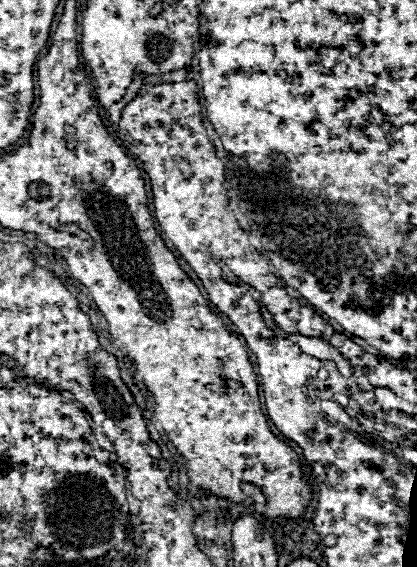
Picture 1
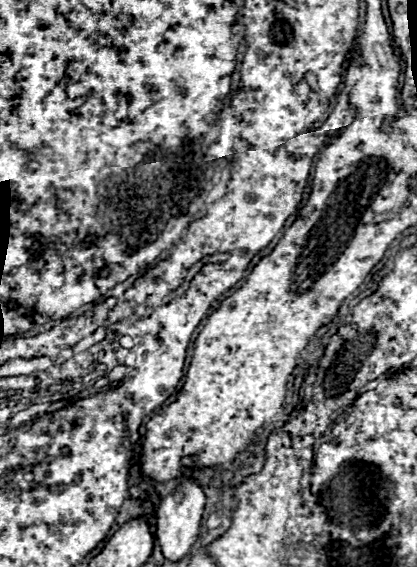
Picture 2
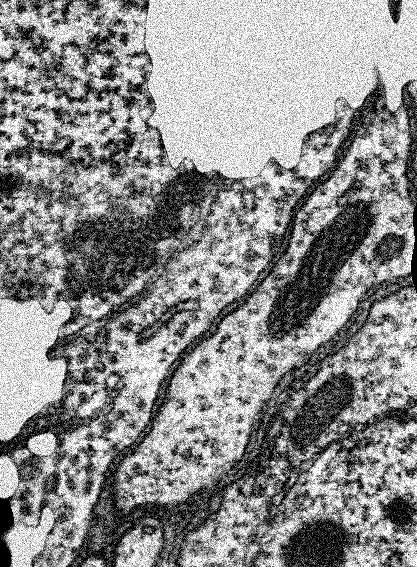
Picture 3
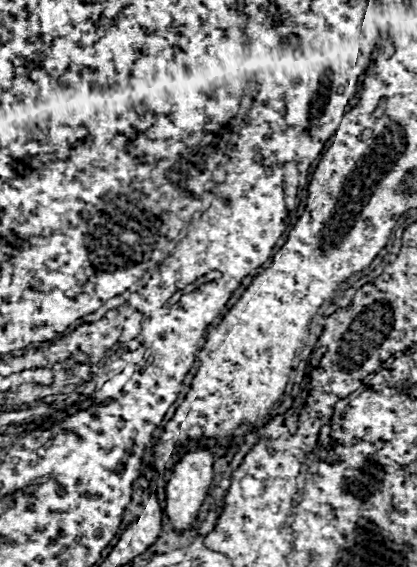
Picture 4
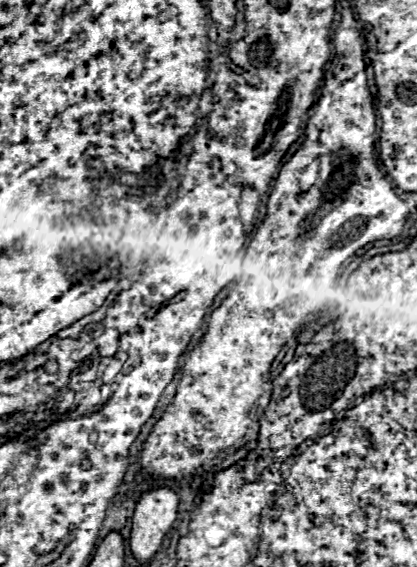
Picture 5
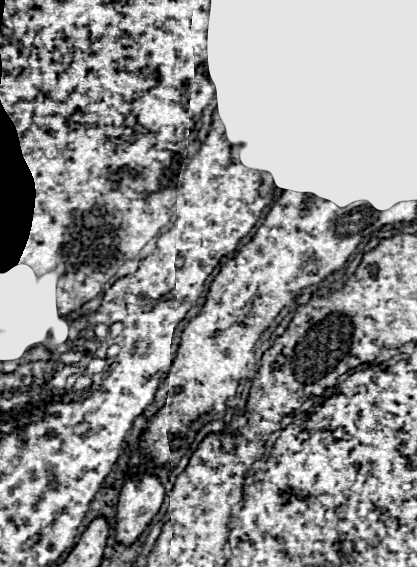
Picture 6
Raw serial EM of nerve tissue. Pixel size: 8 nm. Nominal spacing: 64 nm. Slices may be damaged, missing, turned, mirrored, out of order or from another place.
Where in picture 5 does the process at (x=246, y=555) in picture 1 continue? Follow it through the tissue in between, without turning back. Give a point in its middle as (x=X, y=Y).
(x=156, y=513)

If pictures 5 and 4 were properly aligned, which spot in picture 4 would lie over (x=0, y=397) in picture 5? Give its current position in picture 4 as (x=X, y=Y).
(x=26, y=379)

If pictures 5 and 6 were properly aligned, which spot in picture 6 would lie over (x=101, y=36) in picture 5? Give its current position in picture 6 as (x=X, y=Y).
(x=130, y=33)

